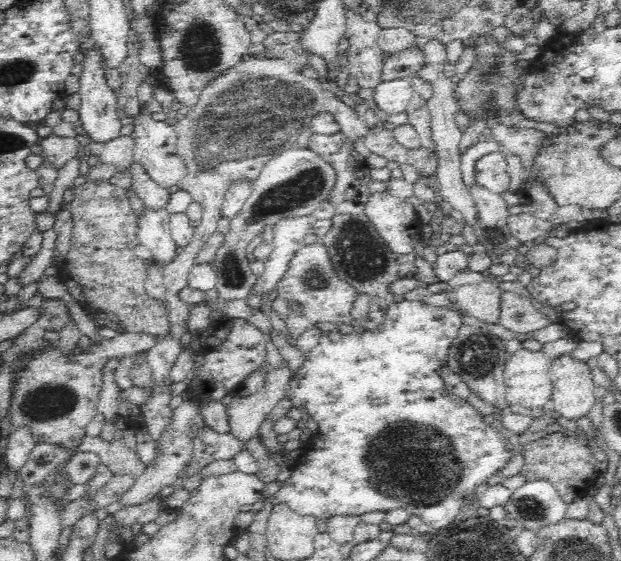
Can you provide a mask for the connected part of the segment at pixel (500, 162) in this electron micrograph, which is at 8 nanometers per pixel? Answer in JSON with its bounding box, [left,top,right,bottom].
[474,149,508,194]

